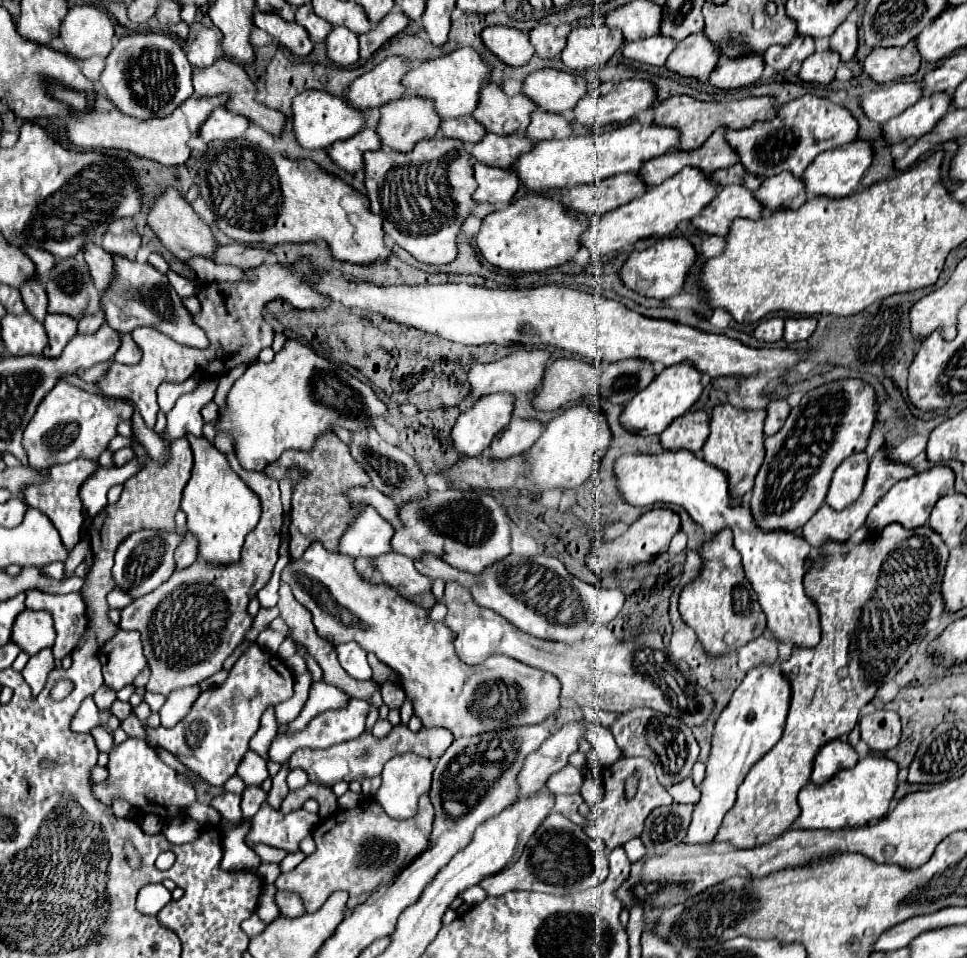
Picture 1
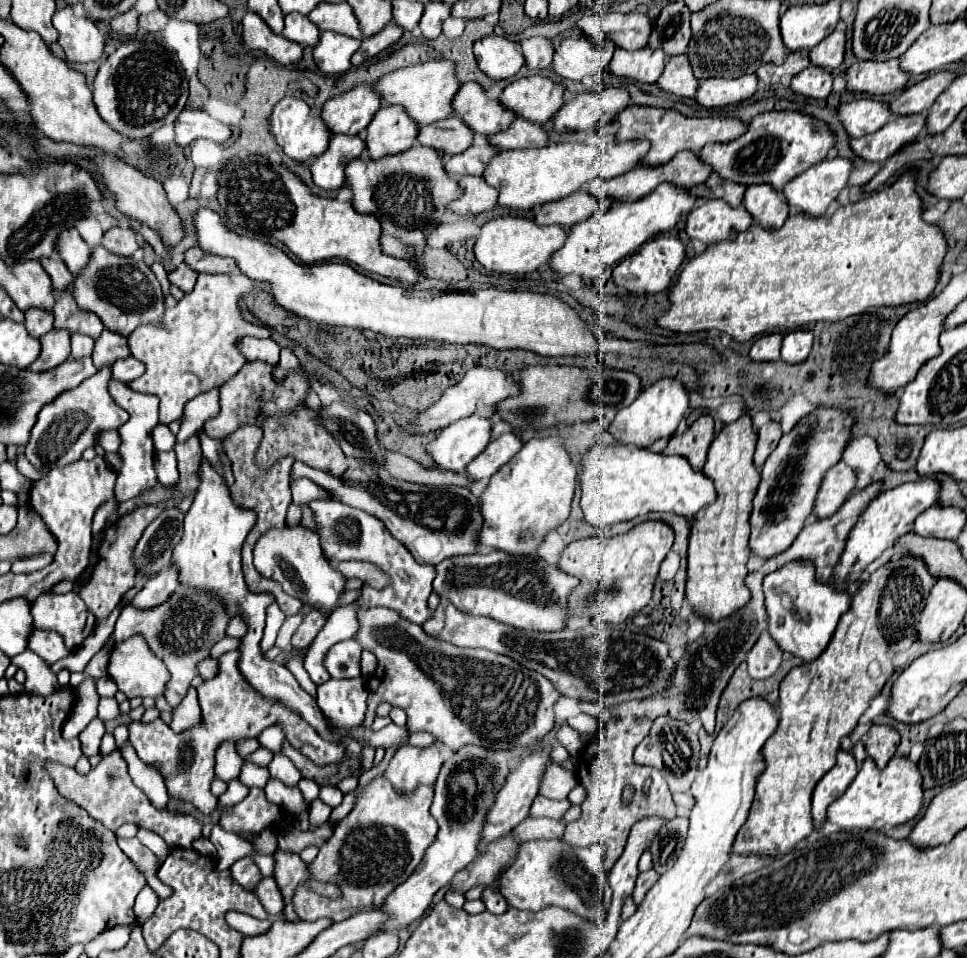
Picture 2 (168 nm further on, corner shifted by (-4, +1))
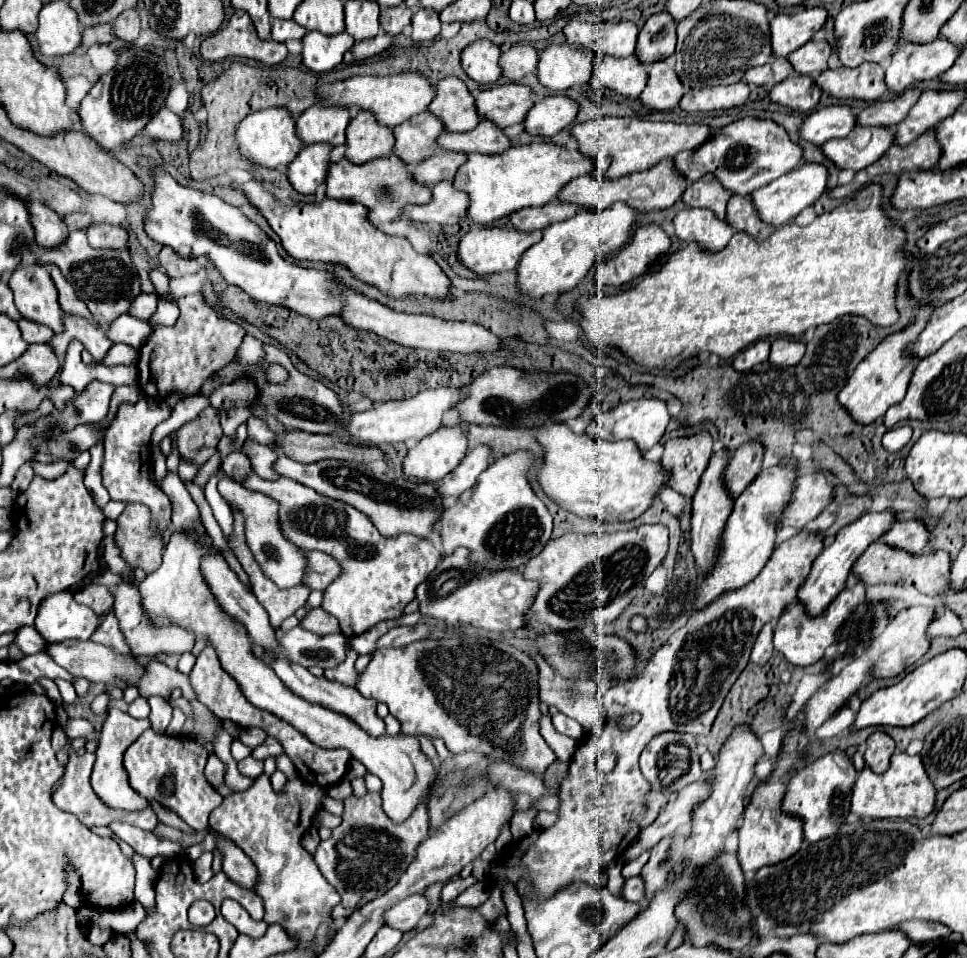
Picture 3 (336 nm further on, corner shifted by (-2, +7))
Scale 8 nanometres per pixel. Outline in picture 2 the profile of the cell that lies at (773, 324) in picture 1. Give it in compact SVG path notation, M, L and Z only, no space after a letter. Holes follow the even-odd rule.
M772 332L772 334L764 334L760 336L750 350L750 358L752 360L776 360L780 358L780 346L782 346L782 334L780 332Z

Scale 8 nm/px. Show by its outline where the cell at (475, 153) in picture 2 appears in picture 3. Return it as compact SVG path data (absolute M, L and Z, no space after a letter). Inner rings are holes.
M440 150L432 154L428 160L420 162L416 168L412 168L412 178L418 184L426 184L426 186L434 186L434 182L440 182L440 180L454 180L454 174L458 166L464 164L464 160L466 160L466 154Z

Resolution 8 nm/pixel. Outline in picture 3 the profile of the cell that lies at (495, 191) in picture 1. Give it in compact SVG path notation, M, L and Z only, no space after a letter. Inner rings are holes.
M438 182L432 186L432 200L422 206L412 206L404 208L402 216L404 220L410 222L420 222L420 224L456 224L468 208L468 196L452 186L452 182Z

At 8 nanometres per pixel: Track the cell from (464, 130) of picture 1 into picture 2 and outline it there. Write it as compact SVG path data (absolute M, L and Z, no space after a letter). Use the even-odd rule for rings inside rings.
M450 116L446 120L422 126L418 142L424 146L444 150L448 156L454 156L472 146L474 132L458 116Z

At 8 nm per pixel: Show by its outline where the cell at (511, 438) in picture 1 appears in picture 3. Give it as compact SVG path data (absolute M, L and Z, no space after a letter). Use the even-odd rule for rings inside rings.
M478 446L472 452L468 452L464 460L442 478L442 484L438 486L440 496L460 496L468 488L472 488L476 484L476 478L488 468L488 458L488 446Z

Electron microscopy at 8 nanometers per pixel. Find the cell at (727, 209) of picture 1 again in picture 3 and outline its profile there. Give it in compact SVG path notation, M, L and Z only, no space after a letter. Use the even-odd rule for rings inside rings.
M684 208L674 218L674 232L680 242L696 242L706 252L718 252L732 238L732 228L704 208Z

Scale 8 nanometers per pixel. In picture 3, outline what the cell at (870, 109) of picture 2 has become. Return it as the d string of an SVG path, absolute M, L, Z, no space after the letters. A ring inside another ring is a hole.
M828 106L810 112L798 128L800 140L822 146L832 138L848 136L856 128L856 116L850 106Z

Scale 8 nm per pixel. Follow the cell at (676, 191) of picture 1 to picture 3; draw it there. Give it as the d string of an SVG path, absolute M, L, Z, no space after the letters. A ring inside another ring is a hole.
M618 202L602 212L580 208L576 216L550 224L548 228L542 230L542 240L532 248L528 248L518 262L516 272L518 290L532 300L542 298L546 294L570 292L588 274L588 270L598 258L616 252L628 242L634 220L636 212L628 204Z

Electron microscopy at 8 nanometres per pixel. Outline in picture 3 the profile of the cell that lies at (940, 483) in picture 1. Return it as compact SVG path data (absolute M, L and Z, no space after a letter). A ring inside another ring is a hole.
M884 510L884 512L880 512L880 514L874 514L874 512L872 512L872 514L862 516L860 520L856 520L856 522L852 522L852 524L844 526L844 528L836 534L834 542L832 542L830 546L826 546L826 548L820 552L820 556L814 560L812 570L810 570L808 578L804 580L804 584L800 584L798 602L804 606L804 610L806 610L808 616L812 616L812 618L814 618L814 616L820 616L820 614L828 608L828 604L844 590L846 578L848 578L848 574L850 574L852 564L858 560L858 556L860 556L872 542L876 542L876 540L892 526L892 522L894 522L894 510Z

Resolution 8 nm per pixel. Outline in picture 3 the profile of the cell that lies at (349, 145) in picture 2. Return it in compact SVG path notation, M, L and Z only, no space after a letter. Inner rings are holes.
M312 144L298 152L296 160L292 160L286 170L286 178L296 192L314 194L314 190L324 182L330 164L330 150L330 144Z

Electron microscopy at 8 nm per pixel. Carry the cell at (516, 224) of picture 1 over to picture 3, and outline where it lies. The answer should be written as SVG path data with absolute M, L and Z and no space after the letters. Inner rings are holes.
M474 226L468 234L464 234L460 238L458 244L458 252L456 252L456 260L466 266L468 270L476 272L478 276L484 274L494 274L494 272L504 272L504 270L514 270L520 256L532 246L536 244L536 240L540 240L542 232L518 232L510 226Z

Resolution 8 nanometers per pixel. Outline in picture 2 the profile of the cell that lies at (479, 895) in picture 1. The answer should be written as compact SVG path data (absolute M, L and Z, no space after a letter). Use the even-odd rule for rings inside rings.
M488 886L488 888L482 892L482 900L484 900L484 904L486 904L486 910L492 912L492 914L502 914L502 912L506 912L506 908L508 908L506 900L504 900L504 898L500 896L500 892L494 890L492 886Z

